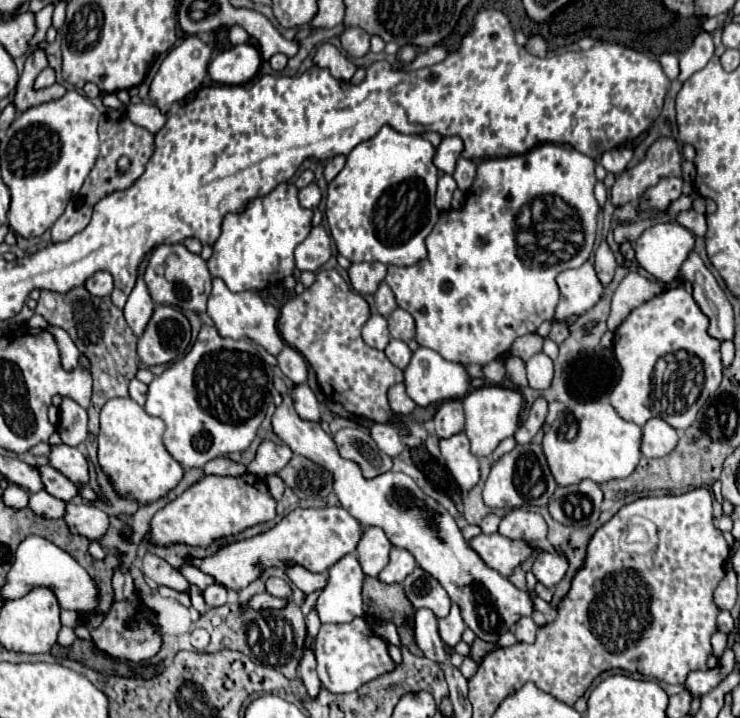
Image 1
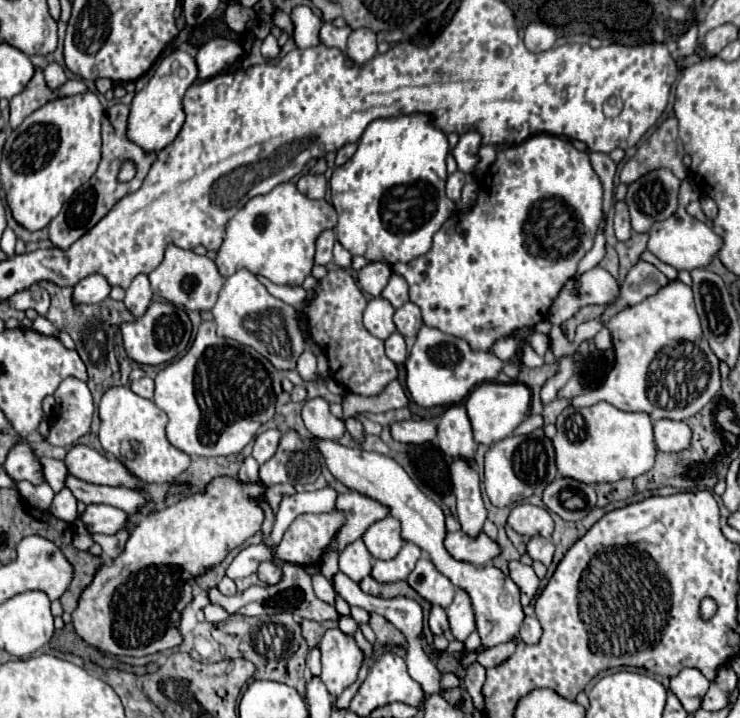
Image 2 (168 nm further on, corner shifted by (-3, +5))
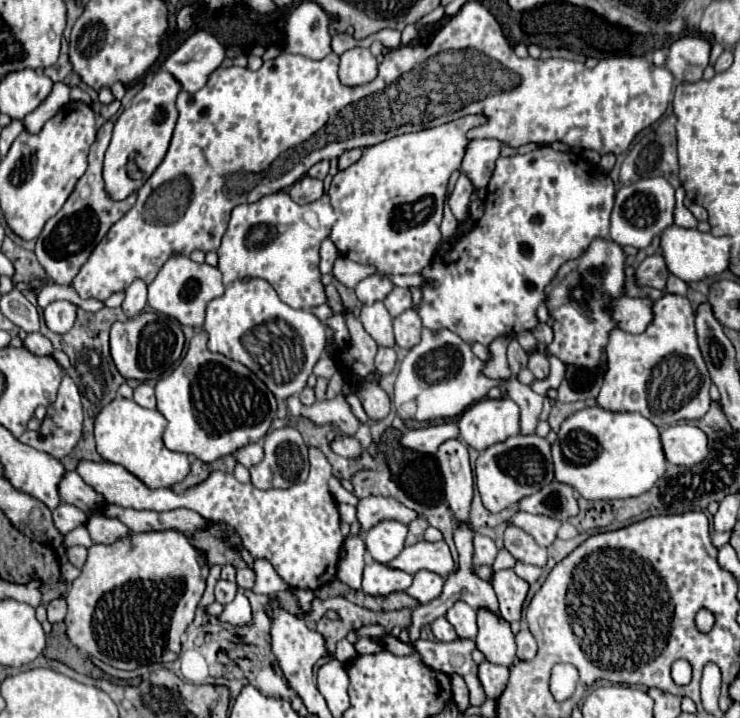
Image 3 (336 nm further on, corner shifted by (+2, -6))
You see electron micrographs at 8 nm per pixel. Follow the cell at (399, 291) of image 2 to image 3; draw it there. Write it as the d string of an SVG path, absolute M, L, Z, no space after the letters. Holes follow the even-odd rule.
M394 287L392 293L384 299L384 305L386 305L386 309L388 309L388 313L392 317L398 317L400 313L404 313L406 309L412 307L412 293L410 293L410 289Z

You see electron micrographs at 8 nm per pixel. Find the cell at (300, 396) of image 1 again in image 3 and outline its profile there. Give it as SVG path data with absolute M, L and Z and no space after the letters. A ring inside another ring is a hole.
M340 435L334 443L330 443L330 447L338 453L338 455L344 455L348 459L360 459L364 449L360 445L360 441L356 437L348 437L348 435Z

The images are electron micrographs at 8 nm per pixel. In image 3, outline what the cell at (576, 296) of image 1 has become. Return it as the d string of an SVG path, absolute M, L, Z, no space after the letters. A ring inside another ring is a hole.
M618 297L612 301L614 319L618 321L620 329L628 333L642 333L650 325L650 319L654 319L652 305L654 303L648 297Z

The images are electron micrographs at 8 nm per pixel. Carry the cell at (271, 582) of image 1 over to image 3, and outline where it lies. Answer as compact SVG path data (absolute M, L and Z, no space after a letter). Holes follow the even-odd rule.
M244 567L244 569L236 571L236 583L242 589L252 589L254 587L254 579L256 579L256 575L254 575L254 571L250 567Z

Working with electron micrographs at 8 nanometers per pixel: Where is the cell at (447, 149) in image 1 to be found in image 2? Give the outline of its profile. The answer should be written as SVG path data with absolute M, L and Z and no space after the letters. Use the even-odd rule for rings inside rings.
M465 132L459 136L459 142L457 146L451 150L455 162L457 162L457 168L465 174L469 174L475 164L477 164L477 150L481 146L481 136L479 132Z

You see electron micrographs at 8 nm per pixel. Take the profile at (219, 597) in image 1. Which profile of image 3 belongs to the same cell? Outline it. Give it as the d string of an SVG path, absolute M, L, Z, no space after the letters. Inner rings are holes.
M220 579L220 581L216 583L216 589L214 589L214 593L216 593L216 601L222 603L222 605L230 603L230 601L234 599L234 595L236 595L236 589L238 589L236 583L222 581L222 579Z

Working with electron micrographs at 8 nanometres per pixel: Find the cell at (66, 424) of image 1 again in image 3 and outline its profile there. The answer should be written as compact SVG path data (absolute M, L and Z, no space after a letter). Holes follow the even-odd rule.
M64 375L62 383L60 383L60 391L58 391L58 397L52 405L48 405L48 413L40 425L38 431L26 431L18 437L20 443L24 445L30 445L38 451L44 451L56 459L64 459L74 447L76 443L80 441L82 437L82 403L80 403L80 393L78 393L78 387L76 383L72 381L70 375Z

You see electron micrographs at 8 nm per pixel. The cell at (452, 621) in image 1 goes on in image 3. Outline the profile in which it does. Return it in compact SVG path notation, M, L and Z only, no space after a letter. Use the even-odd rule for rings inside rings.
M462 601L454 603L450 607L450 611L446 613L446 619L454 625L460 639L474 639L476 637L476 633L478 633L476 611L470 605L466 605Z

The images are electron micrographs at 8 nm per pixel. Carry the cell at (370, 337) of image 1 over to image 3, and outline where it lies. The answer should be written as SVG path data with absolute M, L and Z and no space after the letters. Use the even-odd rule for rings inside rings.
M376 301L374 305L364 305L362 311L360 311L360 321L378 345L394 347L396 341L394 341L394 335L392 335L392 317L386 311L384 303Z

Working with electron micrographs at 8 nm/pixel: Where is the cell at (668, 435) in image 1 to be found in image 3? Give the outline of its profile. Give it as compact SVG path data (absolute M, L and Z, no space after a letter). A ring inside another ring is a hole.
M678 423L660 429L666 461L672 465L694 465L706 457L706 433L694 425Z

